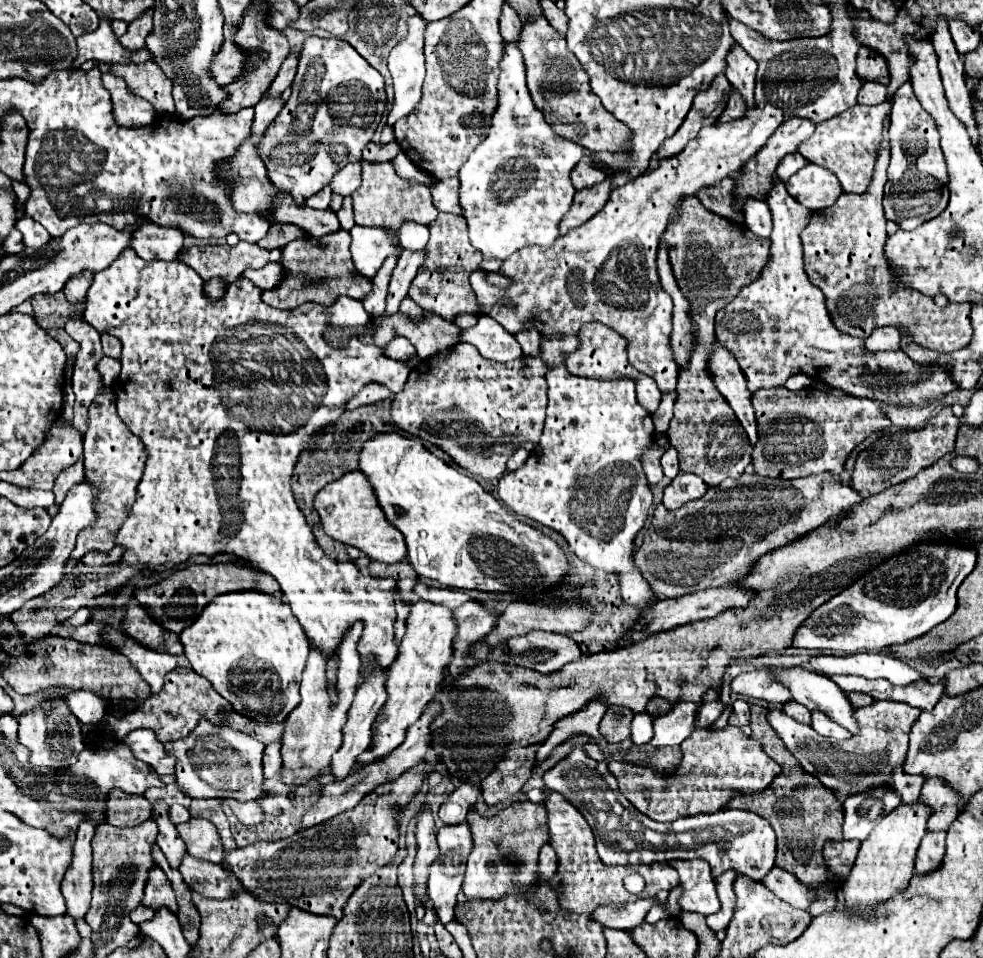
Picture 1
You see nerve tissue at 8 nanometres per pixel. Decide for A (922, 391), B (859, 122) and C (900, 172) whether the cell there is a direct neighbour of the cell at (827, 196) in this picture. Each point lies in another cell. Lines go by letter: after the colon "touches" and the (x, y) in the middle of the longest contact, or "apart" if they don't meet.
A: touches (796, 199)
B: touches (829, 171)
C: apart

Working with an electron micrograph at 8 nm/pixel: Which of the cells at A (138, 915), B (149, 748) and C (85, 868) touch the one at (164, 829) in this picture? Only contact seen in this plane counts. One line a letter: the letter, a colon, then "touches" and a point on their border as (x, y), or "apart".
A: apart
B: apart
C: apart

